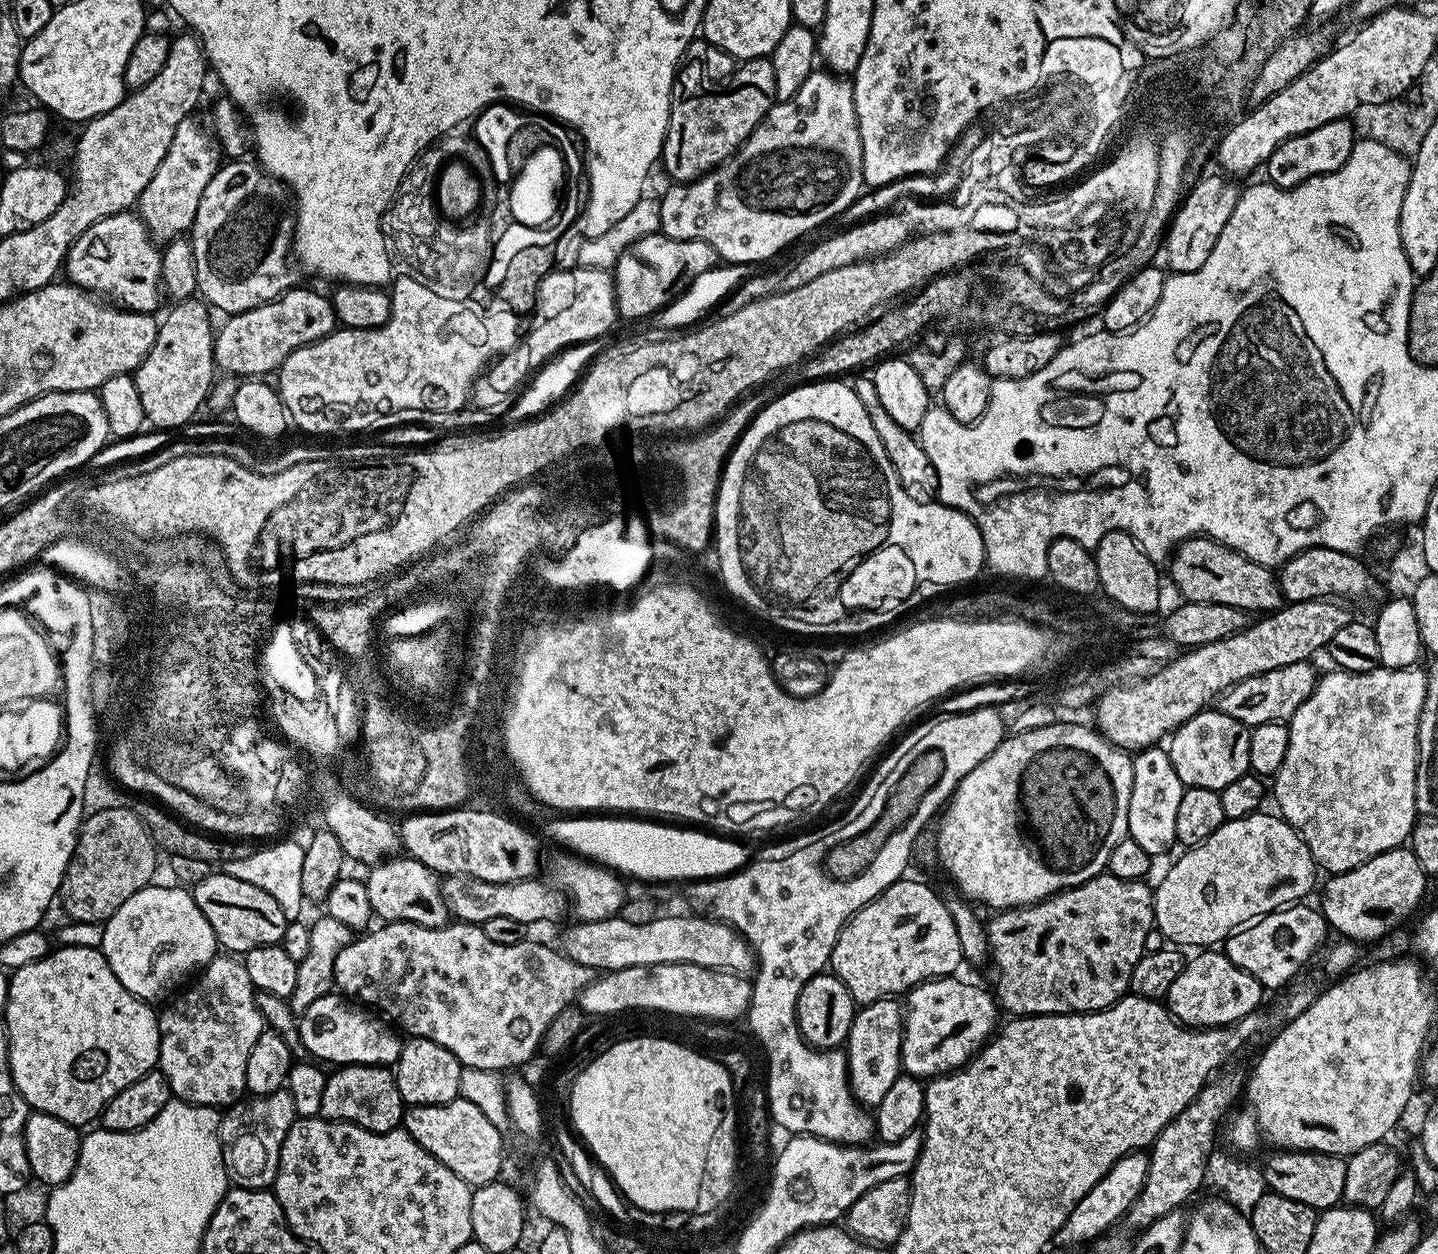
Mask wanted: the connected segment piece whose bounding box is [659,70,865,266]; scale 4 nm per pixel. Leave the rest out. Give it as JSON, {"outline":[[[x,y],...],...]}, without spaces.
{"outline":[[[814,70],[789,100],[776,100],[746,142],[723,164],[717,164],[696,180],[676,182],[659,197],[662,210],[660,232],[679,240],[701,240],[729,265],[768,262],[787,244],[819,224],[835,221],[862,195],[862,138],[851,83],[831,70]]]}

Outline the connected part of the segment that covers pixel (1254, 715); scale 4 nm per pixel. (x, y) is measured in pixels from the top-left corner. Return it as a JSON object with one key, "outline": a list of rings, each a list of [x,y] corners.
{"outline":[[[1303,660],[1290,666],[1282,666],[1278,670],[1270,670],[1266,674],[1246,678],[1233,688],[1227,688],[1218,697],[1218,711],[1248,725],[1249,729],[1275,720],[1287,722],[1316,688],[1318,672],[1315,672],[1312,666],[1309,661]]]}

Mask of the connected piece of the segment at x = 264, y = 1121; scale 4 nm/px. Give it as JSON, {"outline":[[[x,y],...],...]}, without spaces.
{"outline":[[[287,1090],[244,1098],[231,1105],[220,1117],[220,1145],[229,1181],[238,1188],[271,1189],[278,1174],[287,1131],[297,1119]]]}

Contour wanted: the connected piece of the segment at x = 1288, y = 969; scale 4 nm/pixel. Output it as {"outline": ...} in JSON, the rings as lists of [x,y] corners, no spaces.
{"outline":[[[1297,902],[1287,908],[1280,908],[1277,912],[1262,916],[1233,932],[1223,941],[1224,955],[1230,958],[1230,962],[1234,962],[1234,966],[1246,970],[1246,974],[1254,974],[1254,978],[1260,980],[1265,990],[1283,989],[1291,985],[1297,979],[1295,976],[1303,970],[1304,963],[1316,951],[1321,951],[1320,943],[1323,942],[1324,935],[1329,935],[1330,932],[1328,922],[1319,907],[1307,908],[1306,905],[1307,903]]]}

